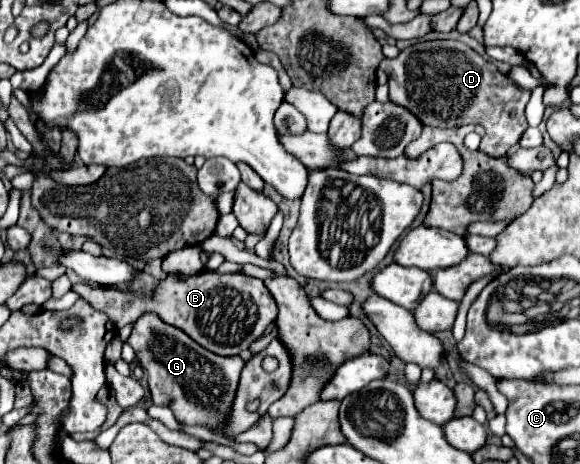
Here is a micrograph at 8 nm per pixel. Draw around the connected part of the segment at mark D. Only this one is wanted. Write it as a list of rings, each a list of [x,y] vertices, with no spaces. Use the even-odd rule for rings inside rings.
[[[423,41],[403,49],[395,59],[383,59],[379,65],[389,75],[389,99],[431,127],[485,127],[485,141],[519,141],[527,131],[525,105],[529,93],[503,75],[493,63],[461,41]]]

